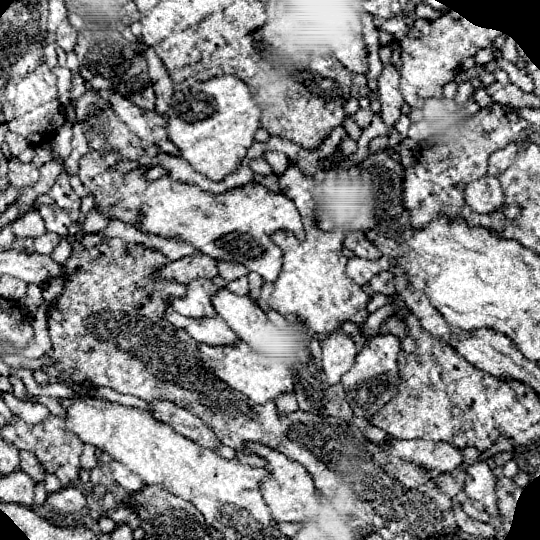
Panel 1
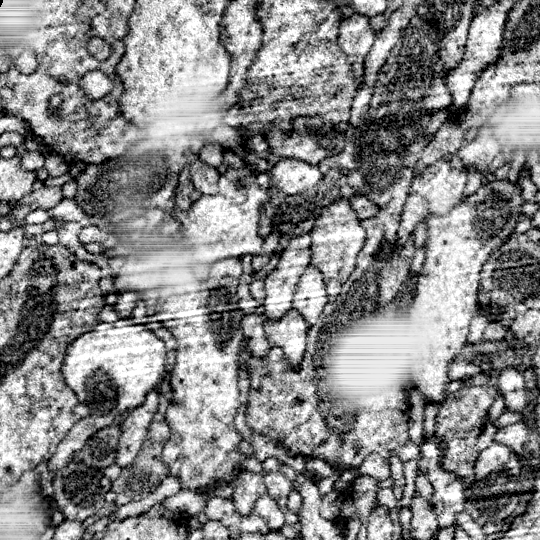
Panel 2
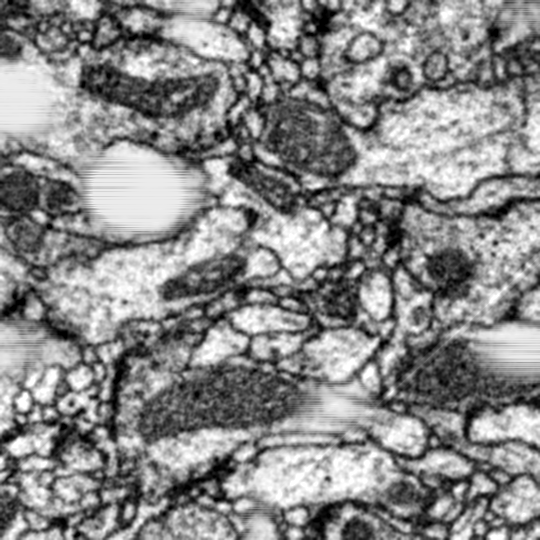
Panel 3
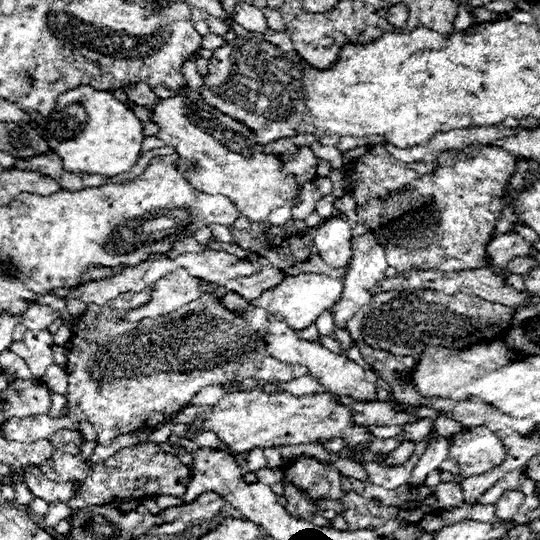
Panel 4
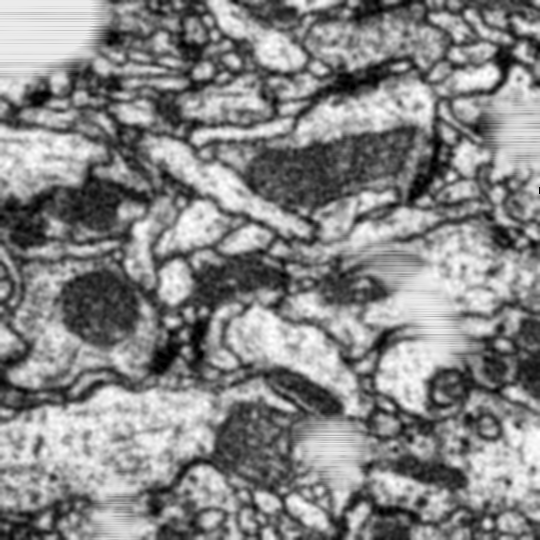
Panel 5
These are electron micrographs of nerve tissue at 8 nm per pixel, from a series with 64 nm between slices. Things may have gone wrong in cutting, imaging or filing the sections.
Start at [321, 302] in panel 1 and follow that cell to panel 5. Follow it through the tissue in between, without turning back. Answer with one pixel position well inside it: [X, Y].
[300, 361]

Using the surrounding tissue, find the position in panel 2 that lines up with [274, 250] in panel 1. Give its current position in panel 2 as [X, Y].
[213, 268]

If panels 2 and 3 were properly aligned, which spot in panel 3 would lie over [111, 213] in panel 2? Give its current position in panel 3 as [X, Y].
[282, 133]

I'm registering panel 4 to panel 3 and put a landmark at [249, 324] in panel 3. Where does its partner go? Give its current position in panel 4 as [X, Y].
[207, 270]

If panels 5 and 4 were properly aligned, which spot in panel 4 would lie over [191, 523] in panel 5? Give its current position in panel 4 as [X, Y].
[331, 0]

